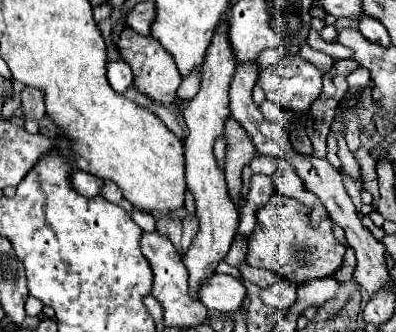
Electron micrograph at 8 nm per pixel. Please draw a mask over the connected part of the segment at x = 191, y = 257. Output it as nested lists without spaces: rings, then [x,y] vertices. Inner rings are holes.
[[[222,21],[222,25],[218,25],[218,33],[214,35],[214,41],[204,57],[200,91],[190,101],[190,105],[182,111],[184,123],[188,127],[188,137],[184,143],[186,183],[188,183],[188,189],[194,193],[196,213],[200,219],[200,231],[184,255],[184,265],[190,273],[190,291],[188,293],[192,299],[198,299],[198,289],[200,289],[202,281],[212,277],[218,263],[226,257],[230,243],[236,235],[238,223],[240,223],[240,213],[228,195],[224,171],[218,169],[216,159],[212,155],[214,141],[218,137],[222,137],[224,121],[226,121],[226,117],[230,117],[228,89],[230,89],[230,81],[234,77],[234,71],[236,71],[236,61],[234,61],[234,53],[230,53],[230,45],[226,45],[226,23]]]

